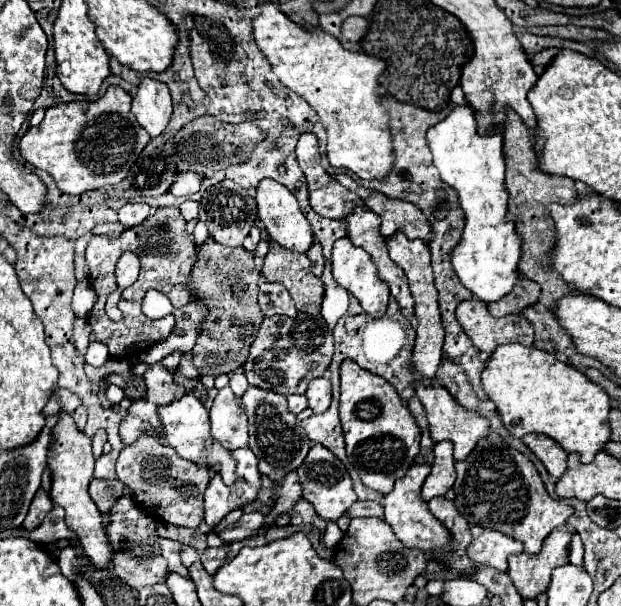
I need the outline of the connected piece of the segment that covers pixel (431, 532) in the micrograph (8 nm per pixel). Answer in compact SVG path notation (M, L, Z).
M414 465L402 479L396 481L394 489L384 495L384 519L390 523L394 535L410 549L420 549L426 555L434 555L452 545L452 533L444 529L444 523L432 517L428 505L420 497L420 487L430 473L430 465Z

